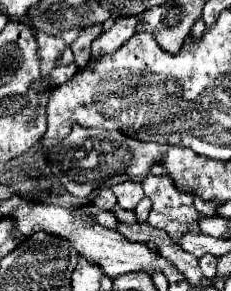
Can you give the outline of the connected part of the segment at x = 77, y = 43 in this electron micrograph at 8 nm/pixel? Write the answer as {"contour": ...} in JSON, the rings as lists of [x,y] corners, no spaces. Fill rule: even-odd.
{"contour":[[[94,25],[94,27],[88,27],[84,29],[84,33],[71,44],[72,51],[74,53],[74,63],[82,68],[88,59],[90,59],[90,43],[102,33],[102,25]]]}

